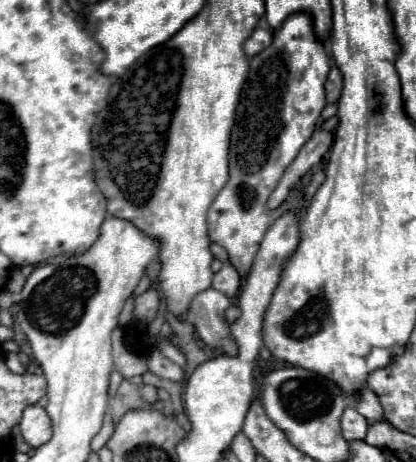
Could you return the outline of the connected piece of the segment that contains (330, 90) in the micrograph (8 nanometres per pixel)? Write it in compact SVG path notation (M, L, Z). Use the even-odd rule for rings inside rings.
M337 67L331 69L329 77L327 77L327 83L325 83L325 91L327 91L327 103L337 103L339 95L341 95L341 87L343 87L343 81L341 81L341 73Z

